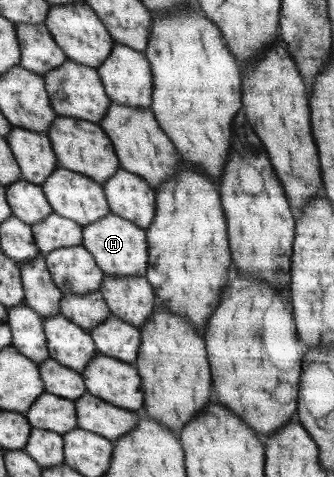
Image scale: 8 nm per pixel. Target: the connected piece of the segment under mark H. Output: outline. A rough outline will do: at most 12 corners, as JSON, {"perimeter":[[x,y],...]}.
{"perimeter":[[109,213],[82,227],[103,275],[142,277],[145,230]]}

